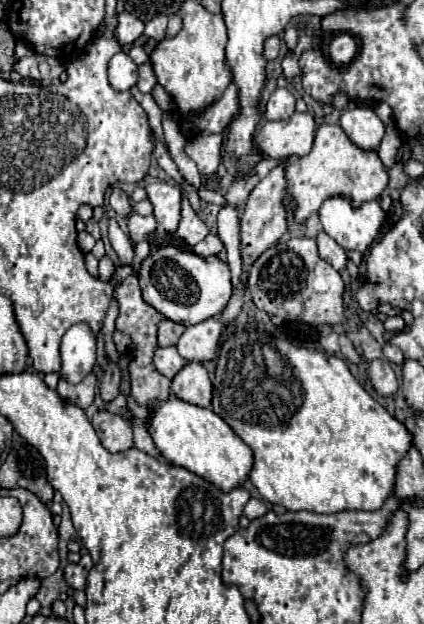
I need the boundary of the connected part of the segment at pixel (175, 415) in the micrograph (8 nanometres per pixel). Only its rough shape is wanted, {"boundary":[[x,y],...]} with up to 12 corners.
{"boundary":[[156,401],[168,461],[232,491],[254,453],[212,409]]}

